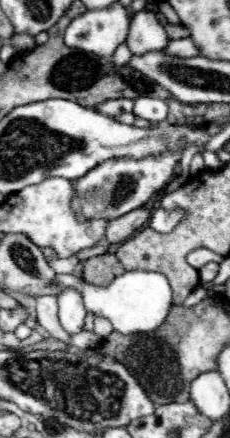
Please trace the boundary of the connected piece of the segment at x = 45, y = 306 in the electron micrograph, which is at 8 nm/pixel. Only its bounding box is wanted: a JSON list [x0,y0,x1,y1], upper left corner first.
[36,296,72,350]

